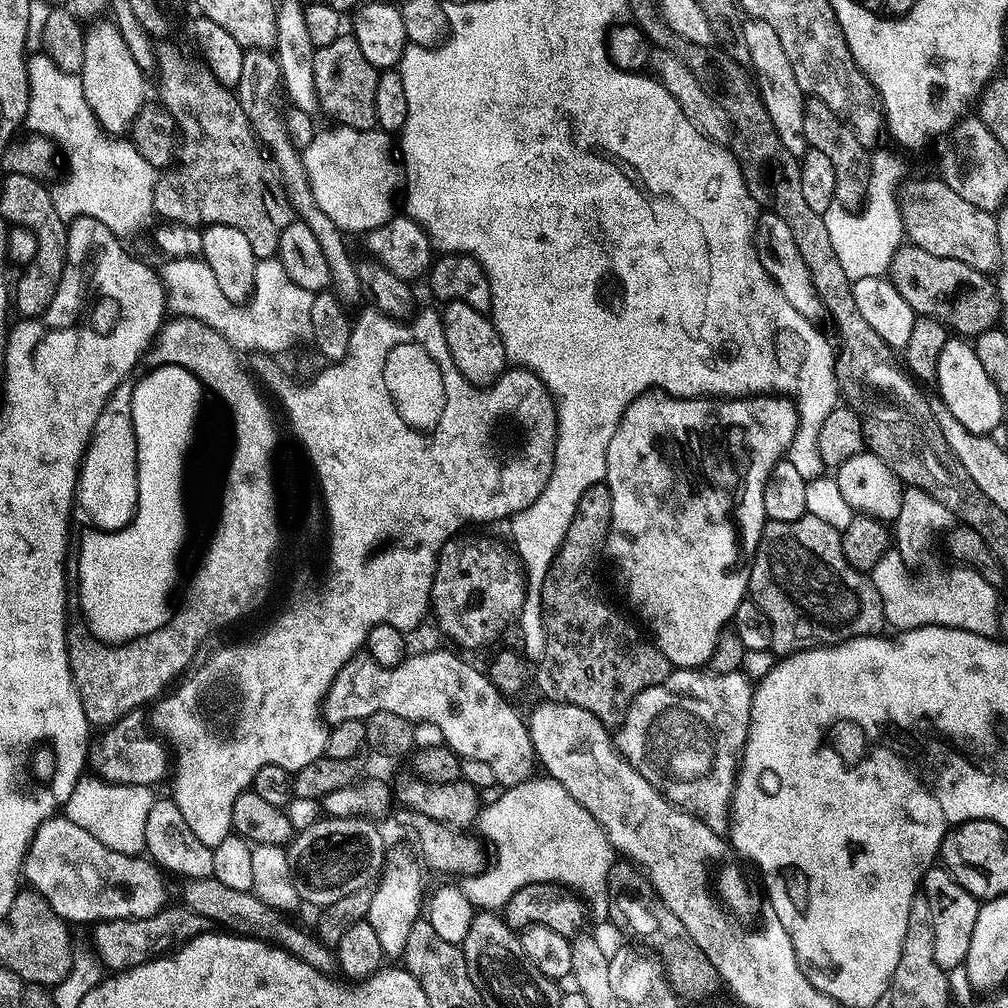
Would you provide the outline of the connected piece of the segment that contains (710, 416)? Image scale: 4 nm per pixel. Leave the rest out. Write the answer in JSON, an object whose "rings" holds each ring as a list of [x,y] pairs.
{"rings":[[[649,390],[634,402],[630,402],[630,406],[626,406],[618,422],[618,430],[614,430],[614,438],[610,438],[610,446],[606,446],[604,480],[612,499],[612,521],[608,527],[606,552],[608,550],[609,558],[616,563],[616,568],[624,579],[628,600],[640,615],[639,623],[654,637],[656,647],[669,660],[673,669],[703,669],[711,661],[718,634],[729,627],[732,615],[749,595],[748,579],[752,573],[752,557],[756,554],[756,547],[766,523],[762,494],[766,490],[770,470],[774,470],[776,463],[785,459],[792,439],[796,436],[797,419],[795,404],[774,394],[743,398],[681,398],[669,396],[667,392]]]}

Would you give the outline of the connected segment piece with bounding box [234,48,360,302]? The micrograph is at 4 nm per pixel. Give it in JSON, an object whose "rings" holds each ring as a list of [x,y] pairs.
{"rings":[[[262,48],[247,49],[242,58],[242,78],[238,78],[238,86],[234,89],[240,100],[242,110],[246,110],[246,118],[252,124],[252,132],[260,141],[260,147],[266,153],[267,159],[271,161],[276,169],[276,175],[280,177],[280,185],[290,202],[295,219],[310,228],[314,234],[315,241],[322,246],[323,257],[329,267],[329,278],[331,280],[331,291],[340,297],[341,301],[348,302],[352,295],[360,292],[360,283],[356,273],[357,261],[352,260],[348,253],[348,244],[345,233],[341,232],[330,218],[326,218],[318,201],[314,199],[314,190],[310,190],[310,178],[306,178],[306,166],[301,149],[297,148],[291,141],[285,121],[281,113],[276,113],[272,106],[272,99],[276,96],[276,88],[281,87],[280,67],[275,55],[271,51]]]}

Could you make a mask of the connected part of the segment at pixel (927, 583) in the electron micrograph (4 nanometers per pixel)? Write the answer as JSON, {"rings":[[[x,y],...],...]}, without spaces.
{"rings":[[[889,550],[878,558],[878,566],[870,574],[872,584],[878,590],[882,598],[882,610],[884,619],[893,629],[907,630],[909,628],[921,628],[937,624],[943,628],[961,628],[967,632],[973,632],[979,636],[995,637],[1000,632],[1000,600],[996,597],[997,585],[986,582],[982,574],[978,574],[975,568],[967,566],[952,566],[949,572],[936,572],[933,576],[915,576],[911,572],[910,564],[904,560],[902,554],[897,550]]]}

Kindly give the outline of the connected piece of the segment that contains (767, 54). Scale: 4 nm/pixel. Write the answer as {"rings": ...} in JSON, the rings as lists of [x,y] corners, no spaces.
{"rings":[[[751,18],[744,20],[746,46],[750,50],[750,68],[760,75],[758,91],[760,101],[766,106],[766,114],[770,114],[770,122],[774,122],[774,130],[778,130],[778,138],[782,138],[782,146],[790,150],[798,158],[808,151],[806,130],[802,130],[802,114],[806,99],[802,86],[798,86],[798,78],[794,78],[794,70],[790,67],[790,58],[786,58],[786,50],[782,50],[782,41],[774,34],[774,26],[770,22],[762,22]]]}

